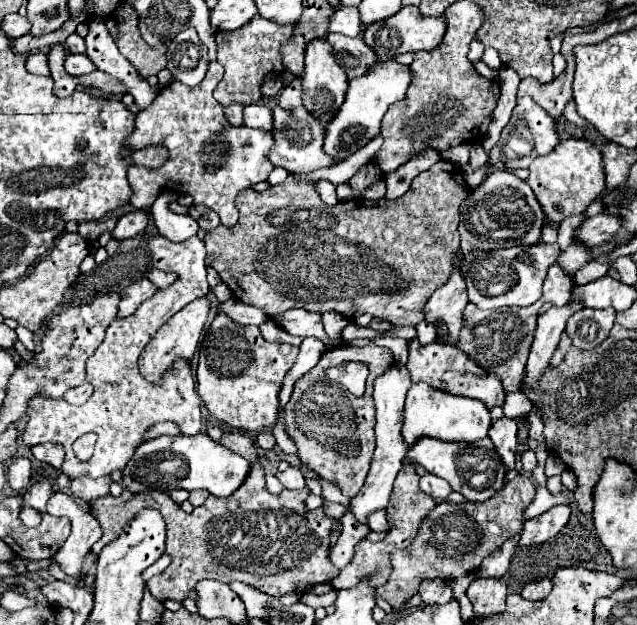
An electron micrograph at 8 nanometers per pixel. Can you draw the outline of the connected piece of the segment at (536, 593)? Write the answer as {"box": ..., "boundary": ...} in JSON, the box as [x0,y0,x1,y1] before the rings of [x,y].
{"box":[522,578,552,600],"boundary":[[[542,578],[542,580],[536,580],[536,582],[530,582],[522,588],[522,598],[526,600],[542,600],[550,594],[552,590],[552,582],[548,578]]]}

